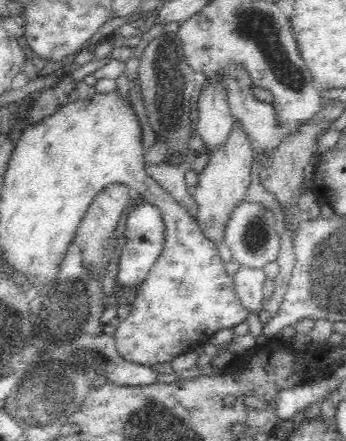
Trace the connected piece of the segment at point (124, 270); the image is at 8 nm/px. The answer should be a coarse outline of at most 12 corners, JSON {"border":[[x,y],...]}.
{"border":[[140,203],[126,212],[126,243],[116,285],[132,289],[162,251],[159,211]]}

